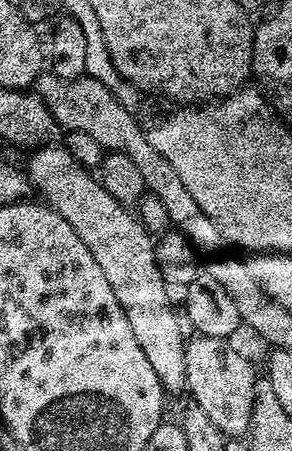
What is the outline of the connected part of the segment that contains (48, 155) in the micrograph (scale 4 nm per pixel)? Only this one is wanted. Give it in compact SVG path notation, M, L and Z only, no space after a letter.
M38 147L29 155L32 157L28 160L26 175L31 187L45 196L41 197L49 208L62 214L62 218L74 226L74 234L78 234L78 238L86 242L86 250L94 254L102 274L106 274L106 282L110 282L110 290L114 290L114 298L118 298L118 306L122 306L126 314L126 322L130 322L134 338L138 338L142 354L154 368L165 393L183 393L186 388L186 336L180 333L181 317L178 312L176 317L172 309L172 300L168 297L170 288L159 272L153 237L133 213L132 216L128 213L131 211L125 205L106 194L99 179L81 167L66 147L56 147Z

